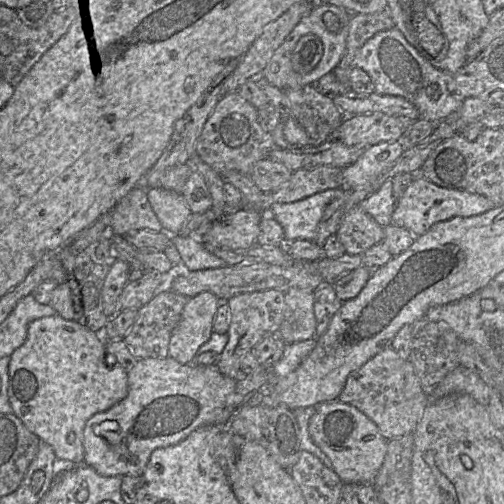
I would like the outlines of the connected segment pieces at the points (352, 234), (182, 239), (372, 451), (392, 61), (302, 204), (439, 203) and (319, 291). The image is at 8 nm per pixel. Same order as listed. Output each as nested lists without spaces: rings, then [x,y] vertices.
[[[357,205],[343,217],[336,236],[343,244],[345,253],[361,255],[383,241],[384,227]]]
[[[171,236],[183,263],[183,271],[193,272],[205,269],[225,267],[221,258],[210,253],[198,236]]]
[[[339,400],[319,404],[310,418],[309,434],[313,442],[330,459],[333,470],[343,483],[373,483],[384,462],[388,440],[363,412]]]
[[[396,27],[368,39],[354,59],[354,67],[366,71],[377,94],[403,97],[418,110],[419,119],[438,123],[458,110],[466,99],[457,93],[453,74],[433,66],[407,41]]]
[[[342,188],[329,189],[296,202],[277,203],[268,215],[282,226],[286,245],[296,240],[315,242],[325,208],[343,194]]]
[[[421,175],[406,187],[401,198],[396,201],[395,209],[392,214],[392,223],[396,226],[408,229],[415,237],[425,234],[434,224],[449,220],[454,217],[471,217],[483,214],[495,206],[487,197],[479,194],[467,192],[465,190],[450,189],[440,187]]]
[[[323,281],[314,291],[314,312],[316,317],[316,335],[323,335],[337,311],[342,306],[342,301],[336,295],[334,283]]]

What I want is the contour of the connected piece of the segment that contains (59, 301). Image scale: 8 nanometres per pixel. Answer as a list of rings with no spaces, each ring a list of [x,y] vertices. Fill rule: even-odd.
[[[68,277],[63,283],[59,283],[52,292],[49,305],[63,319],[79,321],[82,316],[79,282],[73,277]]]

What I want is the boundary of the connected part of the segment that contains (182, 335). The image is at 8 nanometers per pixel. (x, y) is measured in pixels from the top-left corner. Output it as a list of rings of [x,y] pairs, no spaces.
[[[210,292],[189,299],[170,338],[170,357],[181,364],[195,363],[199,348],[211,337],[220,302]]]

